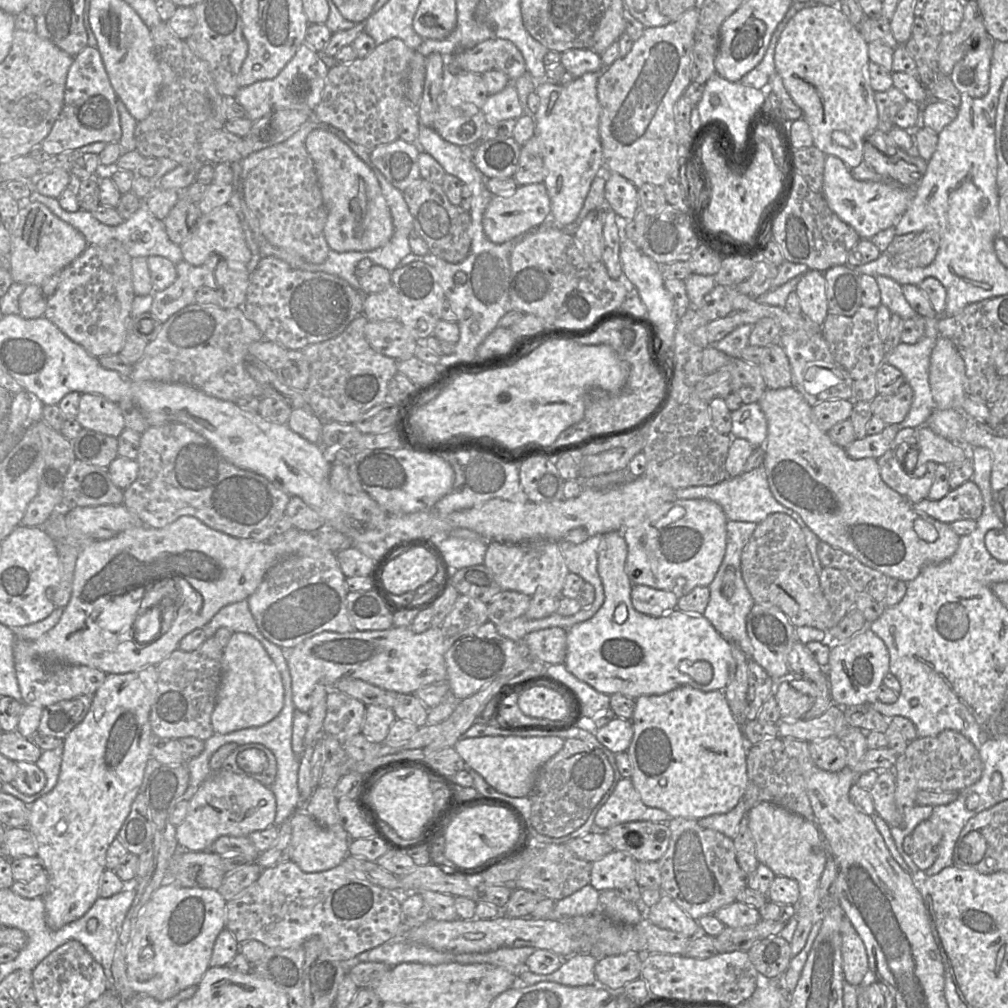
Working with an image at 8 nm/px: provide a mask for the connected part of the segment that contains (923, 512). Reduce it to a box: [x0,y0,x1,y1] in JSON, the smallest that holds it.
[913,481,983,523]

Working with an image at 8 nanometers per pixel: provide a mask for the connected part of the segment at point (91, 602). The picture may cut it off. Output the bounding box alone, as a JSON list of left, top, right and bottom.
[33,516,352,674]

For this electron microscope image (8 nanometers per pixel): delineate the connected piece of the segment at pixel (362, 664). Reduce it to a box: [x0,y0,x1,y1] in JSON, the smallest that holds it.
[282,626,446,712]

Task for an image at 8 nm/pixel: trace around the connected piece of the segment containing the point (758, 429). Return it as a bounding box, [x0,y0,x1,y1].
[731,402,768,447]

